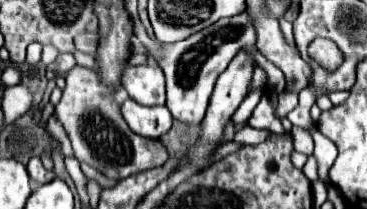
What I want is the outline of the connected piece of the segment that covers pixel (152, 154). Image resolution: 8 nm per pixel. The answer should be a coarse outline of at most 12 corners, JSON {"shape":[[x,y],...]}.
{"shape":[[75,64],[55,108],[79,162],[107,178],[163,166],[159,140],[123,120]]}

